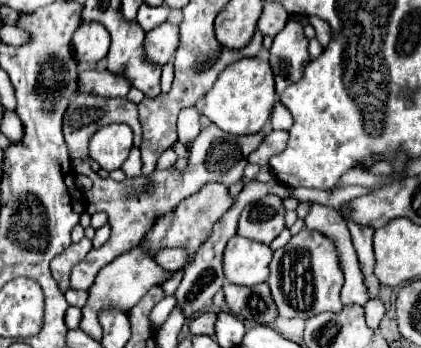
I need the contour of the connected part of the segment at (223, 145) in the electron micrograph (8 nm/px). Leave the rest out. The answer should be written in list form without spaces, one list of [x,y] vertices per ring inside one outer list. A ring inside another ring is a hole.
[[[209,124],[193,140],[191,156],[189,156],[185,172],[177,172],[175,168],[167,168],[167,170],[155,170],[149,176],[127,178],[123,182],[115,182],[111,178],[101,178],[101,176],[97,176],[97,172],[91,170],[89,162],[75,160],[73,162],[75,172],[85,174],[93,180],[93,188],[85,194],[87,212],[91,212],[91,214],[93,212],[105,212],[109,216],[111,238],[99,250],[93,248],[87,254],[87,258],[71,270],[69,286],[75,288],[75,290],[89,290],[91,284],[95,282],[97,272],[103,266],[113,262],[119,254],[129,252],[131,248],[135,248],[135,244],[139,244],[139,240],[143,240],[143,236],[147,234],[147,228],[151,228],[151,224],[153,224],[155,216],[159,216],[159,212],[169,212],[171,208],[175,208],[175,204],[179,204],[187,196],[195,194],[203,184],[221,182],[221,184],[231,186],[237,180],[241,180],[243,178],[243,168],[247,166],[247,156],[253,150],[257,150],[257,146],[261,144],[263,138],[265,138],[265,132],[257,132],[257,134],[249,134],[249,136],[235,136],[235,134],[223,132],[215,124]],[[147,188],[153,188],[153,192],[147,194],[145,192]]]

